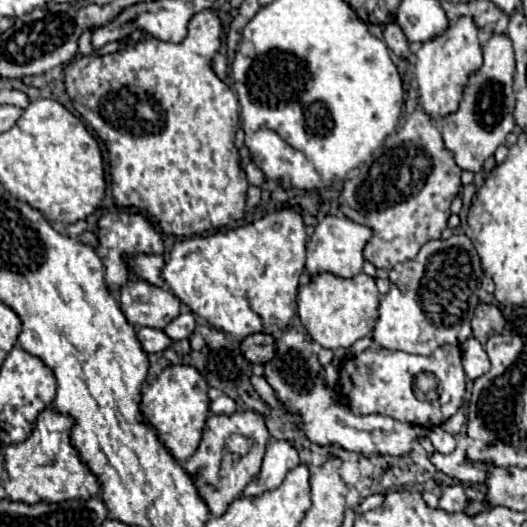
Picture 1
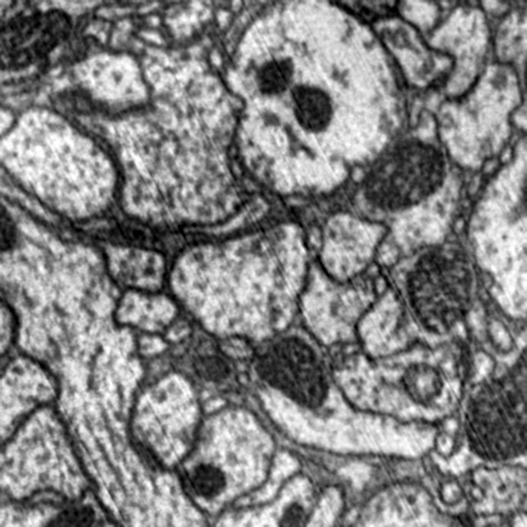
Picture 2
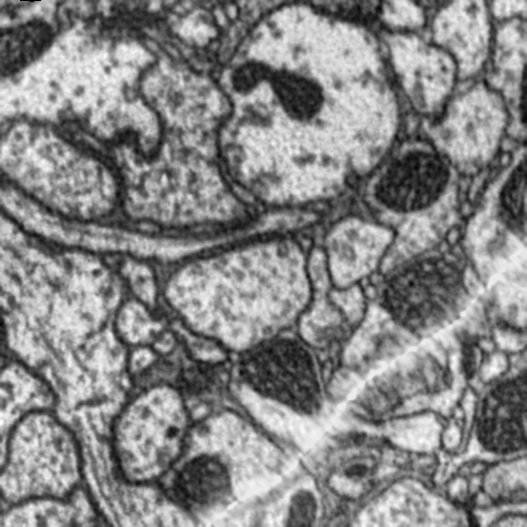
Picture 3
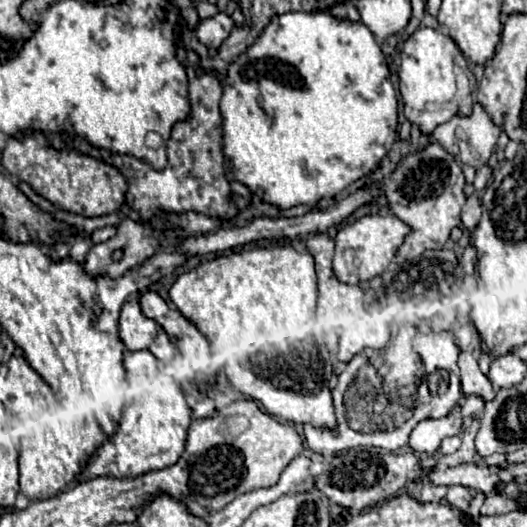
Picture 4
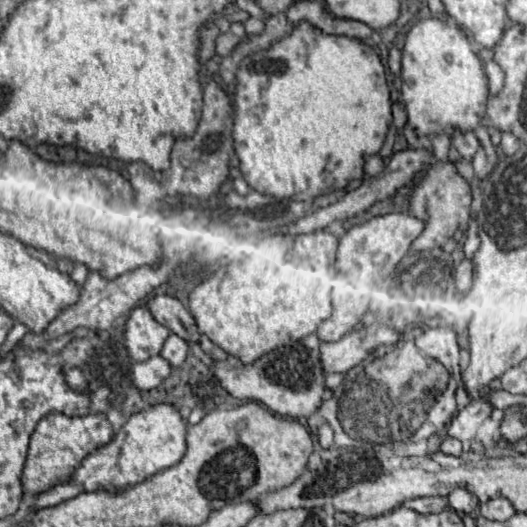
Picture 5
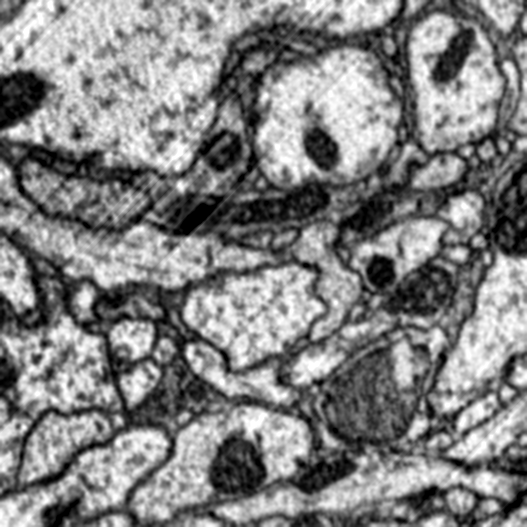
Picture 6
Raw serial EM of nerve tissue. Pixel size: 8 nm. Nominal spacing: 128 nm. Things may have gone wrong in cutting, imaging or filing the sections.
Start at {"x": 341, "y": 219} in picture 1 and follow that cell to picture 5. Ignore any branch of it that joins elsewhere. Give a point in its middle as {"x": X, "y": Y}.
{"x": 370, "y": 251}

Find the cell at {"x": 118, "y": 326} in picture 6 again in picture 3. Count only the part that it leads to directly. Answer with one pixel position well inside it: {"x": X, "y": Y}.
{"x": 136, "y": 325}

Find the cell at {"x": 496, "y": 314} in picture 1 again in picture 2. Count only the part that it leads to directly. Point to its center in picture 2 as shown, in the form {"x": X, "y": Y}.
{"x": 476, "y": 319}

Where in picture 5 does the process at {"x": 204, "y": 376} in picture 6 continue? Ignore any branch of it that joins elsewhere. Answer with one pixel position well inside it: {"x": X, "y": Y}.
{"x": 288, "y": 381}

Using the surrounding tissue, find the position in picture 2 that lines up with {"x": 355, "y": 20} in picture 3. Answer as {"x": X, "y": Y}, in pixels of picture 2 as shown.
{"x": 361, "y": 15}

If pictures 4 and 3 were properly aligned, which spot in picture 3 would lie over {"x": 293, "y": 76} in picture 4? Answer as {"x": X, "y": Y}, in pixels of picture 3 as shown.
{"x": 293, "y": 79}

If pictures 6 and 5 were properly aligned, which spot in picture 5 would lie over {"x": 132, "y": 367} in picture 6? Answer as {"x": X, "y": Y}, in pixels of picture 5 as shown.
{"x": 140, "y": 369}

